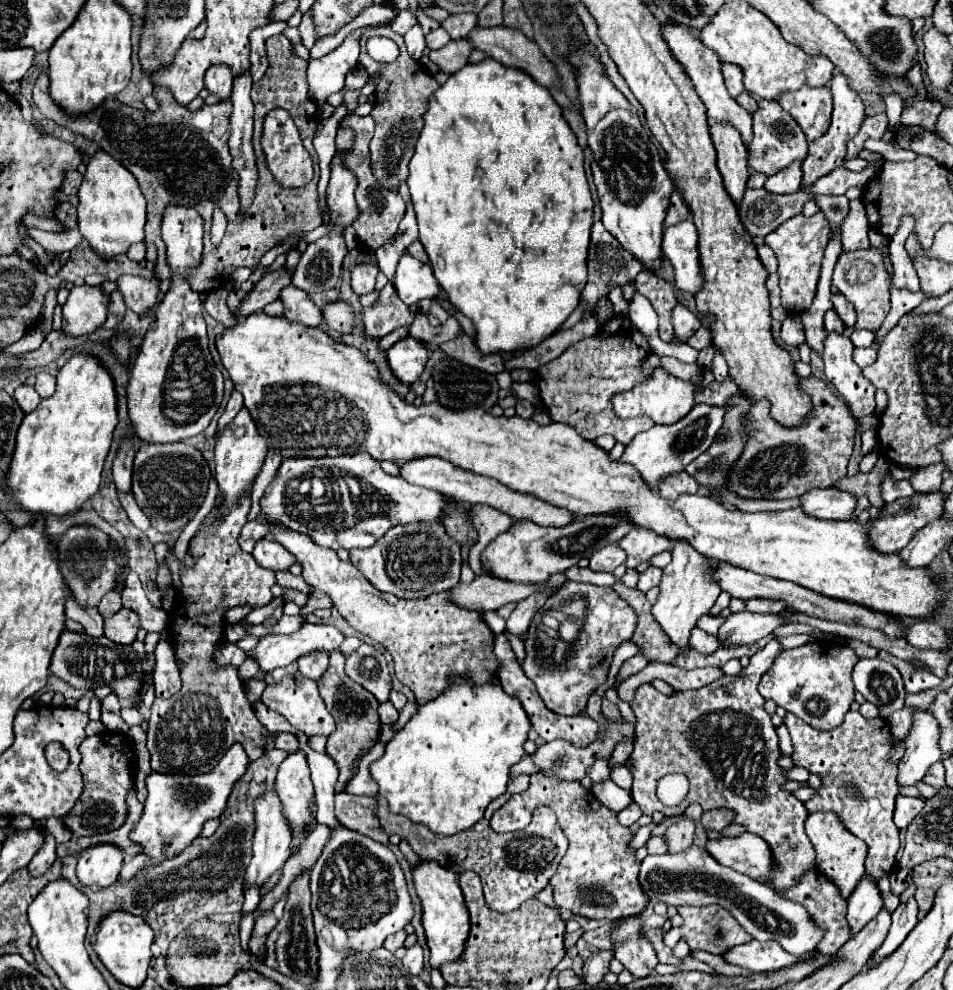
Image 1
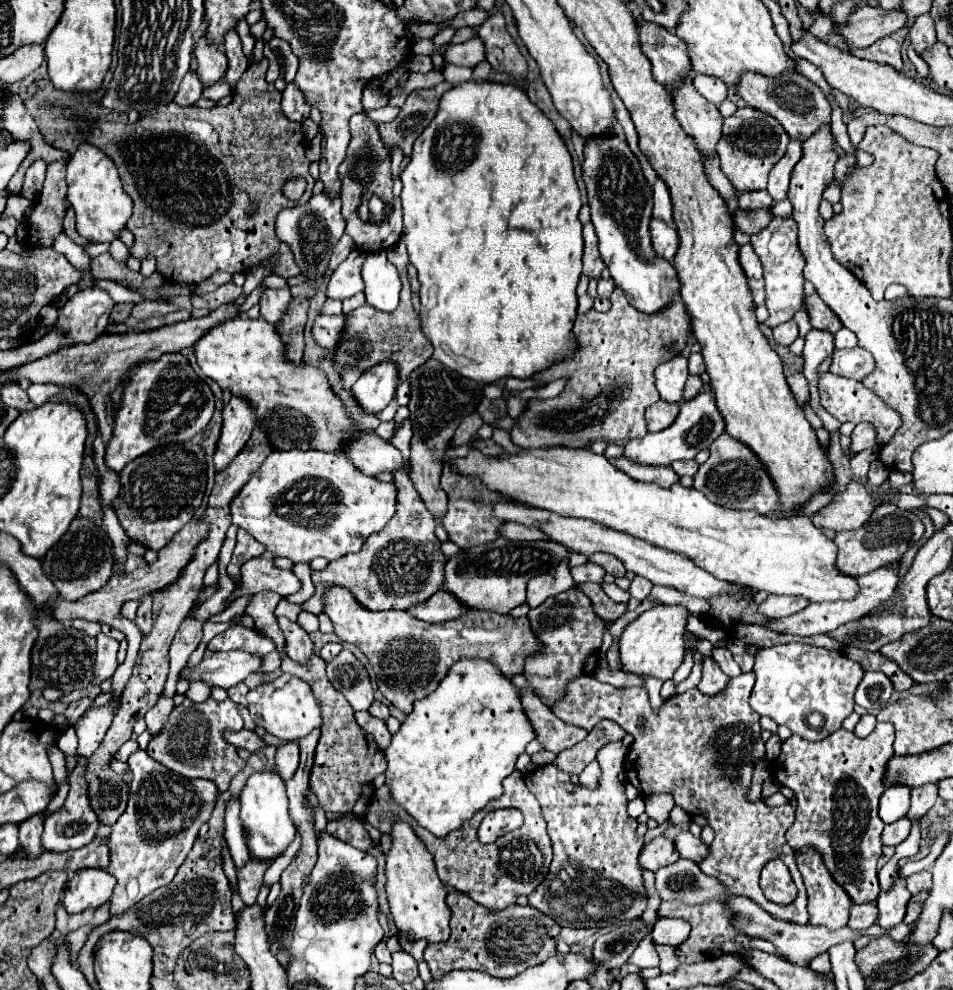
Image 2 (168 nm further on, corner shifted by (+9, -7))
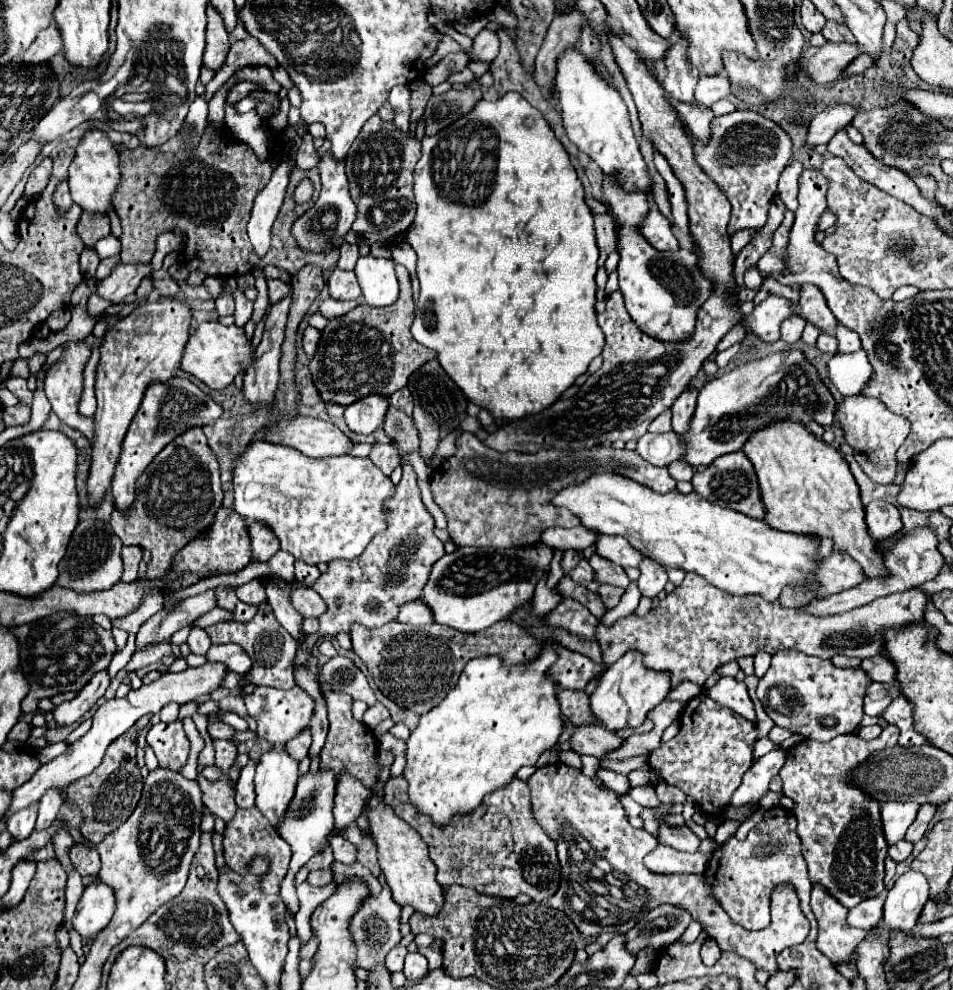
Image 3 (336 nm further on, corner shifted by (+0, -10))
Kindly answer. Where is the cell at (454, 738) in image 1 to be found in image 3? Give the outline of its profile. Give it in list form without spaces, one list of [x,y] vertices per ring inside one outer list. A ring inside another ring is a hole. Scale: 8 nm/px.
[[[552,647],[542,649],[540,657],[538,657],[534,663],[512,667],[512,671],[502,665],[500,657],[478,657],[478,659],[472,659],[472,661],[464,667],[464,671],[462,671],[462,675],[460,675],[456,687],[446,695],[446,699],[444,699],[440,705],[436,705],[434,709],[430,709],[428,713],[424,713],[424,715],[420,717],[418,727],[410,733],[410,737],[408,737],[408,741],[406,741],[406,769],[404,769],[402,775],[404,775],[404,779],[408,781],[408,795],[410,795],[412,805],[414,805],[420,813],[428,815],[436,827],[444,829],[446,825],[450,825],[450,823],[454,821],[454,817],[458,817],[458,815],[470,815],[470,811],[474,811],[476,807],[482,805],[482,799],[484,799],[490,791],[496,791],[498,787],[506,787],[506,783],[510,783],[512,779],[516,779],[516,773],[518,773],[520,767],[524,767],[524,765],[536,765],[536,761],[538,761],[538,757],[542,755],[542,751],[552,749],[552,747],[558,743],[558,737],[560,737],[560,733],[562,733],[562,715],[560,715],[560,705],[558,705],[558,701],[556,701],[556,685],[546,677],[546,671],[548,671],[548,667],[550,667],[554,661],[556,661],[556,651],[554,651]]]

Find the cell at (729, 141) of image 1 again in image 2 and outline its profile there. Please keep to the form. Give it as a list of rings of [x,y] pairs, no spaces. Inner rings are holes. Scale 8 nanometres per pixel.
[[[683,80],[673,92],[675,116],[683,130],[695,140],[701,152],[715,152],[717,136],[721,134],[723,116],[719,110],[697,94],[691,80]]]

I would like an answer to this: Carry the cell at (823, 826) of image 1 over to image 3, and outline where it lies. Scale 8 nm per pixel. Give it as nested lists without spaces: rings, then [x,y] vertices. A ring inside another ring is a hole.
[[[814,885],[812,889],[812,901],[810,907],[818,921],[818,949],[830,957],[834,965],[844,963],[848,955],[858,947],[858,943],[864,939],[866,931],[850,927],[846,923],[848,909],[838,903],[826,887]]]

